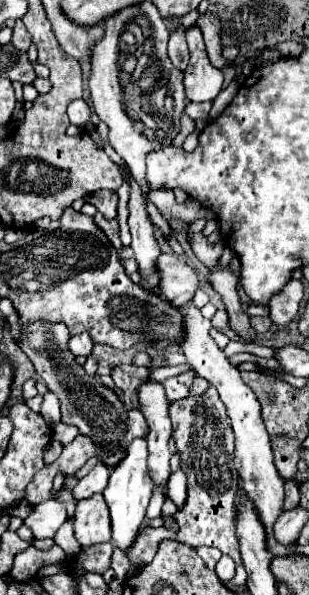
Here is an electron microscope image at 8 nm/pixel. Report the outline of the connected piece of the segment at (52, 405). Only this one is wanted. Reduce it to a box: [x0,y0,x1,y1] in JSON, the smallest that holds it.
[41,391,61,427]

